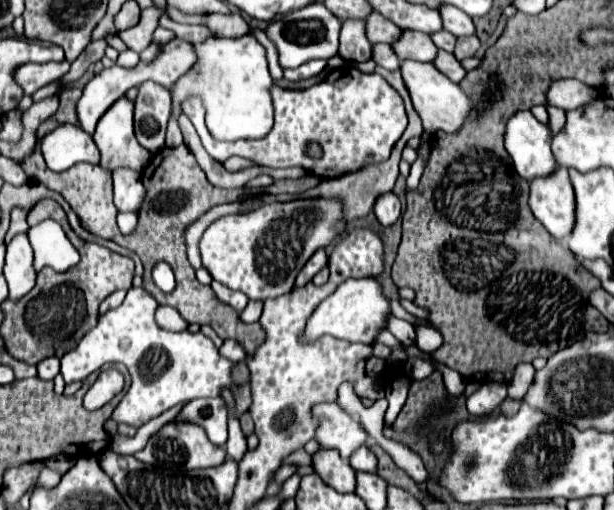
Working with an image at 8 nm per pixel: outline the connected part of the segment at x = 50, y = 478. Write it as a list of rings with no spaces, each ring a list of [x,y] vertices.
[[[43,468],[43,472],[39,474],[39,478],[37,478],[37,480],[39,480],[39,482],[37,482],[33,488],[37,488],[37,486],[43,486],[43,488],[51,488],[51,486],[57,486],[57,484],[59,484],[61,476],[59,476],[57,472],[49,470],[49,468]]]

